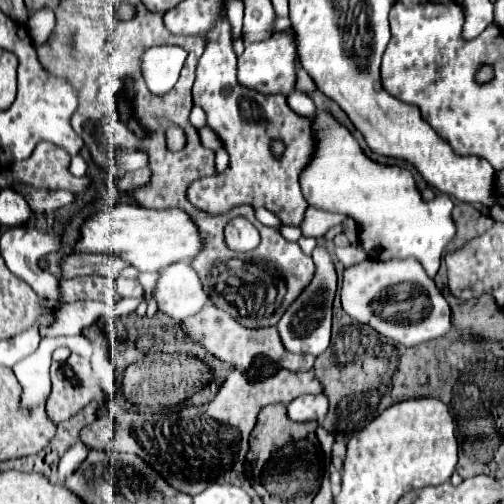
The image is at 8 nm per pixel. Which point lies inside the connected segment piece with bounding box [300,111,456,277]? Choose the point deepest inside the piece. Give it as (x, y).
(394, 222)

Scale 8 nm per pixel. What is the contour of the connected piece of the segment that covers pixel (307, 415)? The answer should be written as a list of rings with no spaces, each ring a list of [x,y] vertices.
[[[304,395],[288,403],[288,415],[294,421],[322,421],[328,413],[326,395]]]

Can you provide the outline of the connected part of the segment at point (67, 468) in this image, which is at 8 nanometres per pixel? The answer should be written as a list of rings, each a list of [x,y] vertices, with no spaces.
[[[76,441],[72,447],[68,447],[68,451],[62,455],[62,459],[58,463],[58,481],[60,483],[64,483],[64,479],[76,469],[76,465],[80,465],[84,461],[88,451],[90,451],[90,447],[84,445],[82,441]]]

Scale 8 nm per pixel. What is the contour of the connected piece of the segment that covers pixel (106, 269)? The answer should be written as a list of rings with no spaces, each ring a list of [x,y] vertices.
[[[72,254],[72,255],[64,255],[60,261],[60,266],[62,273],[60,275],[60,281],[64,281],[64,279],[74,279],[74,277],[108,277],[108,279],[114,279],[114,283],[116,278],[115,273],[123,270],[128,266],[126,261],[122,261],[119,257],[111,256],[111,255],[103,255],[103,254]]]

